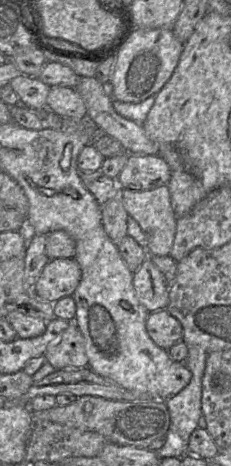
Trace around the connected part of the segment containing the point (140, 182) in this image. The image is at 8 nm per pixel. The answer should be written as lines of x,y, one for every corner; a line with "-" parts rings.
131,154
117,178
120,189
153,190
170,180
170,168
159,155

